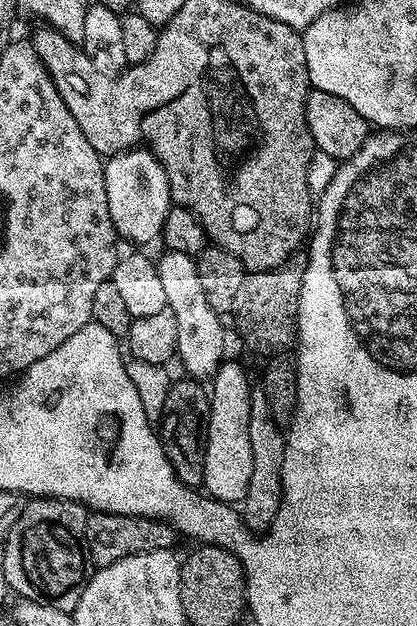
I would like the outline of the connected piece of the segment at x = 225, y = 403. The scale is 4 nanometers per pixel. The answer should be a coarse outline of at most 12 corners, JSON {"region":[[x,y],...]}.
{"region":[[249,374],[212,376],[204,493],[244,503],[251,484]]}

